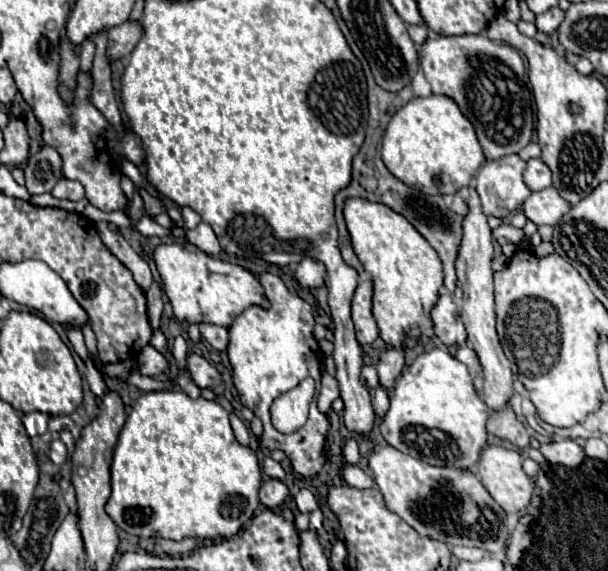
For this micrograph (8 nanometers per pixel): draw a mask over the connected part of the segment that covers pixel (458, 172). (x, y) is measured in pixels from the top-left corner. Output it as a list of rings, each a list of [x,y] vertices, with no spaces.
[[[427,96],[427,98],[413,98],[409,100],[401,110],[393,114],[393,120],[389,120],[385,136],[383,136],[383,162],[405,184],[411,188],[421,188],[427,194],[455,194],[461,188],[469,186],[481,168],[485,164],[485,154],[479,144],[479,138],[475,134],[473,124],[463,116],[461,108],[451,100],[449,96]]]

